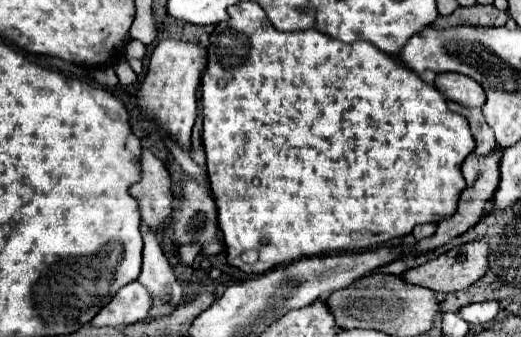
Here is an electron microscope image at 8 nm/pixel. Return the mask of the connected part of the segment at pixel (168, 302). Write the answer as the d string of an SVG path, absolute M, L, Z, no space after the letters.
M141 225L141 235L145 247L143 247L143 267L139 281L153 293L153 309L147 319L151 321L157 317L171 315L175 311L175 307L181 301L181 285L177 283L173 269L161 251L157 231L151 231Z

